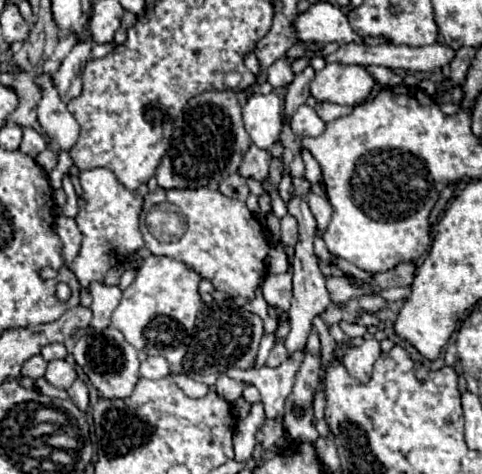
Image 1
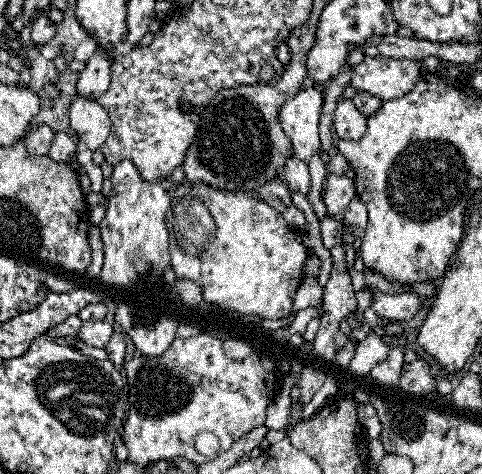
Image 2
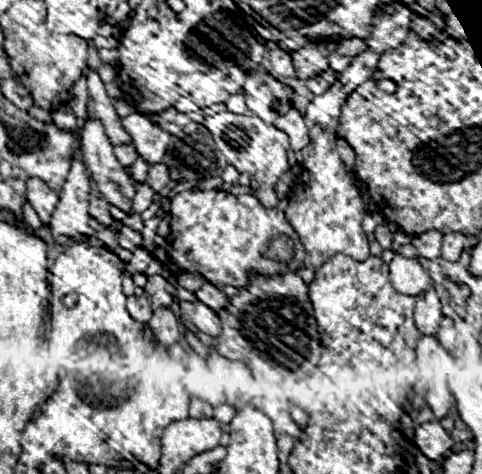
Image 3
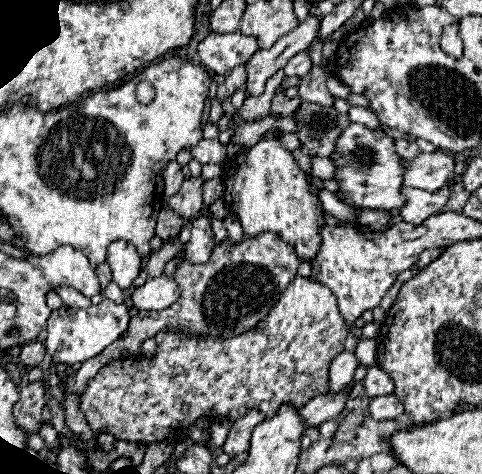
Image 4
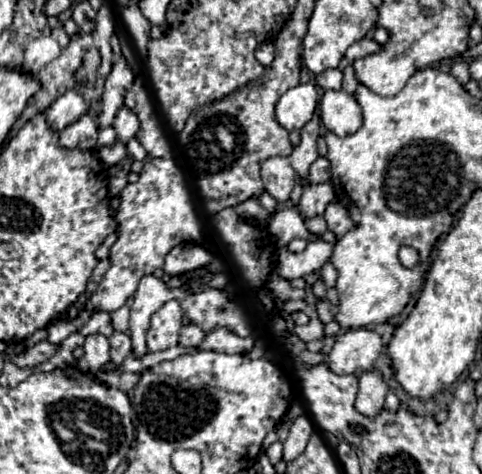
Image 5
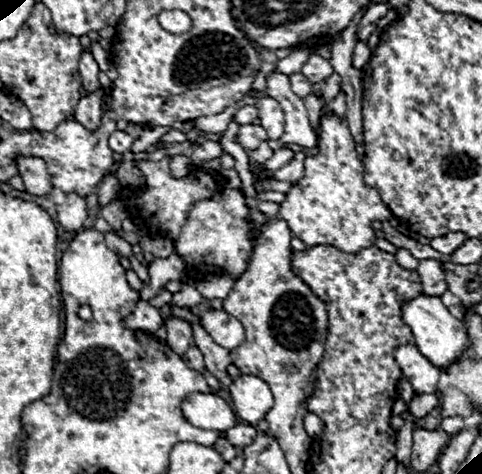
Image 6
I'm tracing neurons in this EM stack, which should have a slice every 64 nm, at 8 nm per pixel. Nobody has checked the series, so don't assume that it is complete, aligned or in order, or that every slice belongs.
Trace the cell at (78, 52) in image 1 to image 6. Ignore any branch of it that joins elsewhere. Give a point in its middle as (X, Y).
(429, 269)

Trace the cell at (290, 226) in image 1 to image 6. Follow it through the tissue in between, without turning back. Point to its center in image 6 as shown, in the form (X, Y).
(179, 339)

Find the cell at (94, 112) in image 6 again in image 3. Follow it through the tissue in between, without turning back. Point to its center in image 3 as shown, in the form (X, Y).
(102, 169)

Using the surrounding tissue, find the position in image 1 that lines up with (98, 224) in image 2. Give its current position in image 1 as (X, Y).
(70, 219)

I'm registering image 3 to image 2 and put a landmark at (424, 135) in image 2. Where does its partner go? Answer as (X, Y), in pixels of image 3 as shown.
(132, 401)

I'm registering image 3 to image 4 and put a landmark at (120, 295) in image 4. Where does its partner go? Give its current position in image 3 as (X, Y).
(232, 410)

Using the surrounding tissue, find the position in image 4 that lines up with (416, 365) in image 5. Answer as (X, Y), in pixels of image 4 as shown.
(188, 8)

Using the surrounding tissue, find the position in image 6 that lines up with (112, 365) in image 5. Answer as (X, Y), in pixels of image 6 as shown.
(296, 64)

